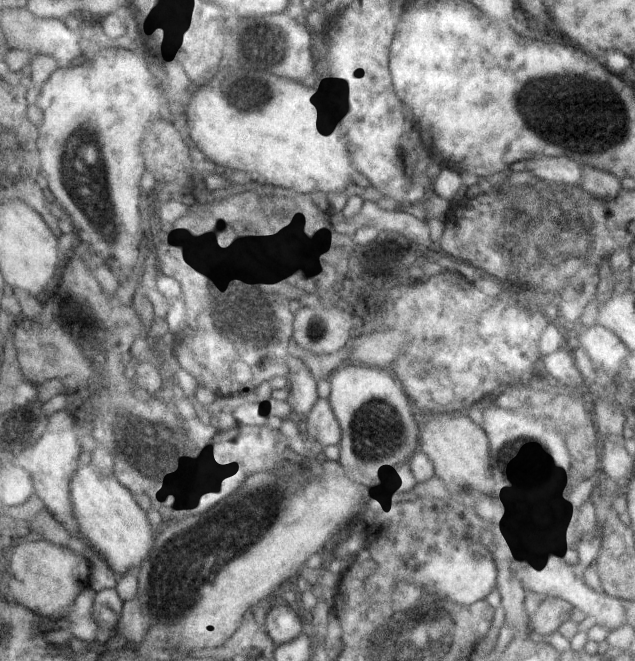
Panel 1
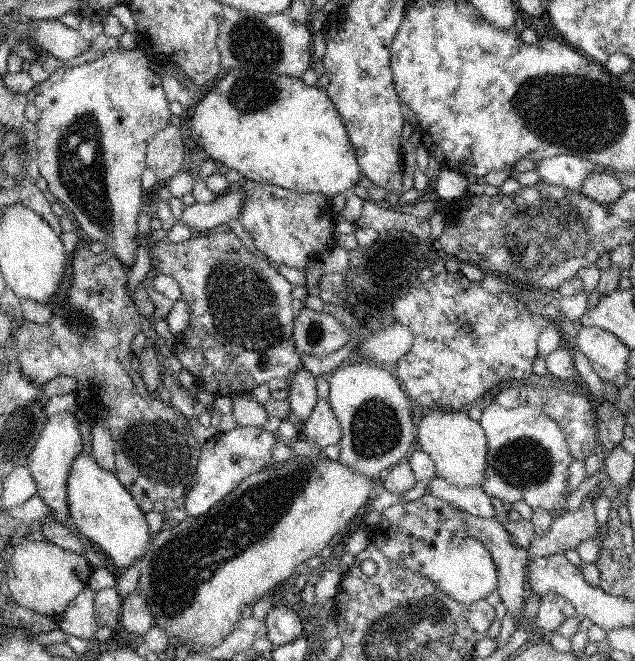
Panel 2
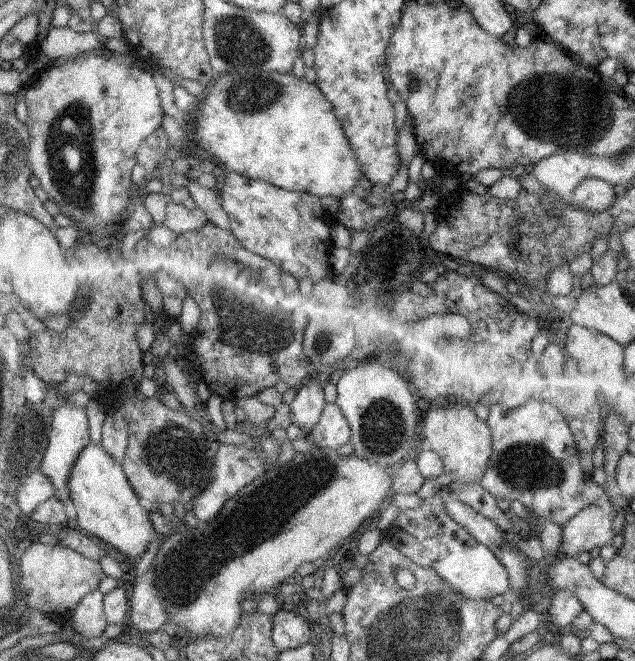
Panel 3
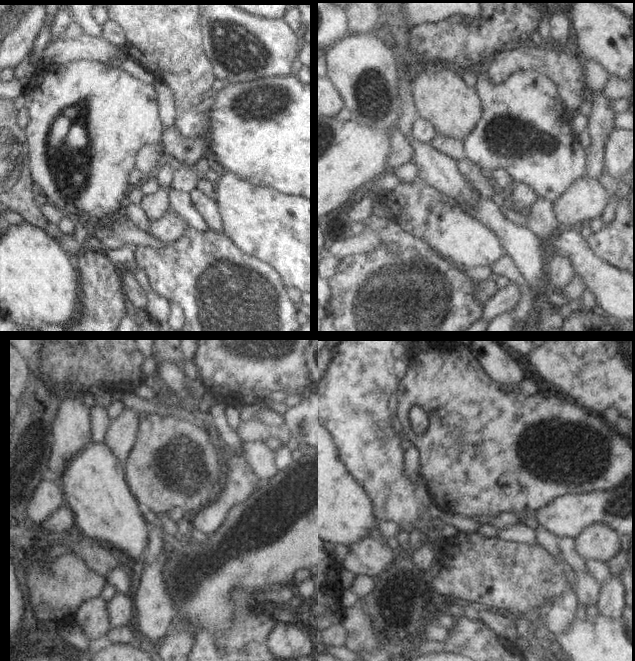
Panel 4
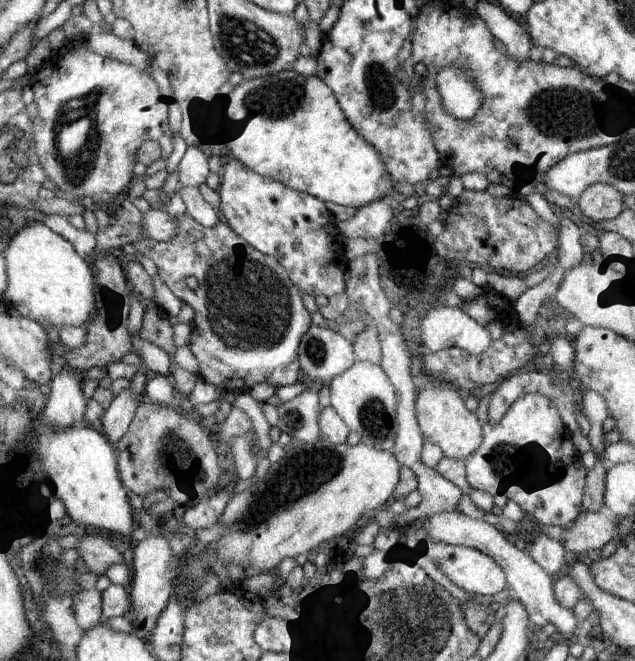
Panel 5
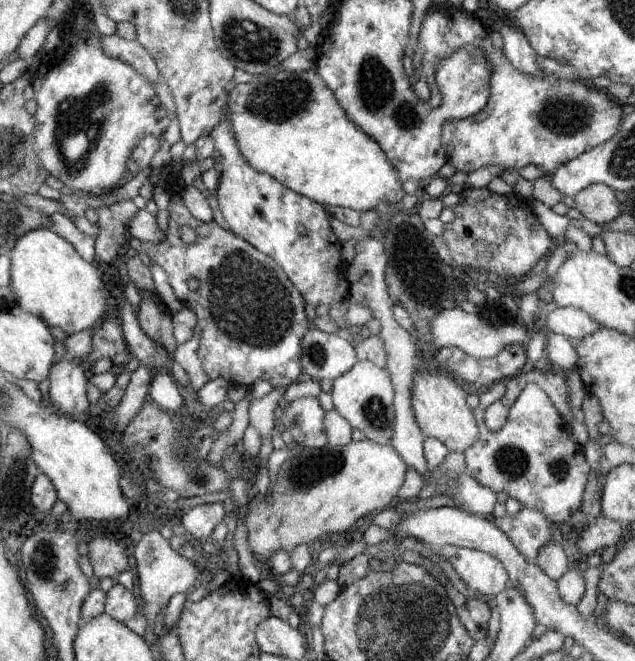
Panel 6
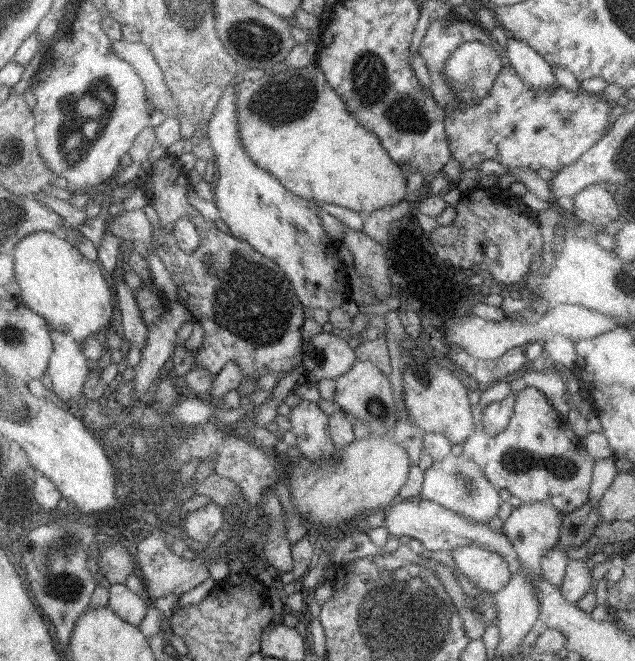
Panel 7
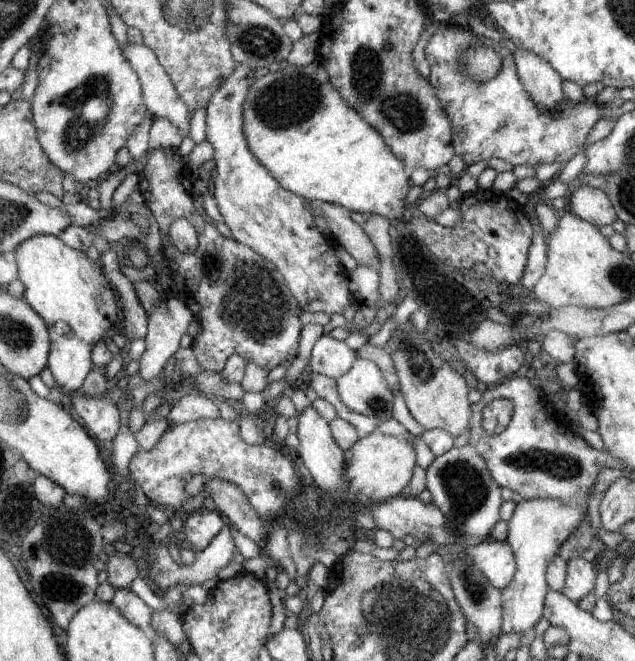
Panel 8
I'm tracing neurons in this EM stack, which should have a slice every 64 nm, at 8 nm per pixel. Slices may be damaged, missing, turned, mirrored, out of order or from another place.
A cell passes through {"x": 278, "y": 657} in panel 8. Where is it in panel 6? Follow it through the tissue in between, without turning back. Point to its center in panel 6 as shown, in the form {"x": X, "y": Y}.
{"x": 277, "y": 638}

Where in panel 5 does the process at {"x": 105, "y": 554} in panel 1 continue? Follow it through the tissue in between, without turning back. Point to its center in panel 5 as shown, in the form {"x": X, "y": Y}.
{"x": 81, "y": 464}

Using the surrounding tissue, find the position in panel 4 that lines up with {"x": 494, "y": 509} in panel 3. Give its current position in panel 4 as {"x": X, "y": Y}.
{"x": 483, "y": 180}

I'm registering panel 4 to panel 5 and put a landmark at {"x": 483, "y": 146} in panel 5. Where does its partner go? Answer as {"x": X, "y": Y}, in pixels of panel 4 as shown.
{"x": 479, "y": 486}

